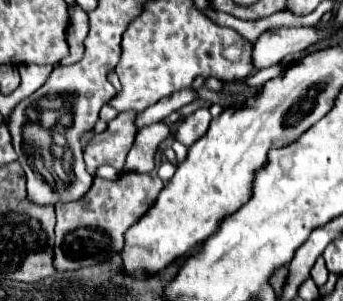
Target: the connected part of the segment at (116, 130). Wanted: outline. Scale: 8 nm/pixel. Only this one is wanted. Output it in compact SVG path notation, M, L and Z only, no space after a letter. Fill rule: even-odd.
M121 112L115 120L109 122L109 128L103 134L95 134L89 140L89 144L85 148L85 164L91 174L95 174L95 170L103 164L111 164L113 168L125 166L125 156L131 150L131 142L135 140L135 132L137 132L135 130L135 116L137 116L137 112Z

